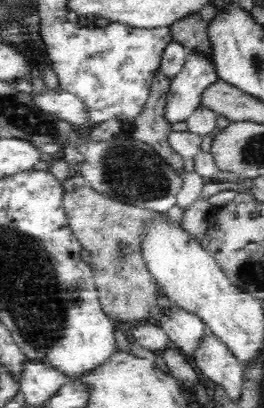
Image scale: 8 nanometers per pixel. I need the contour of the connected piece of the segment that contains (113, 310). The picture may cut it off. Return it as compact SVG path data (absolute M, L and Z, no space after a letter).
M92 187L76 188L64 193L63 207L68 224L82 245L93 270L95 287L99 292L104 313L120 322L146 321L149 306L156 303L162 288L147 268L141 255L140 235L144 221L155 217L152 210L124 204L98 194Z

